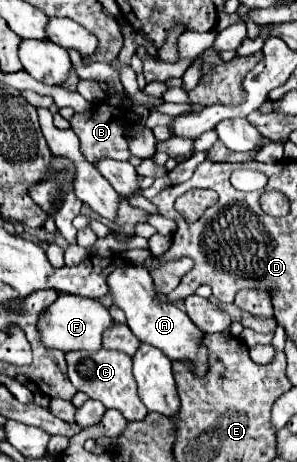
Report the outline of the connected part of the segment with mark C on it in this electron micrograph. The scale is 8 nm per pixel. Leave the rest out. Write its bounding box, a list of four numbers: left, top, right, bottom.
[65,350,147,420]

